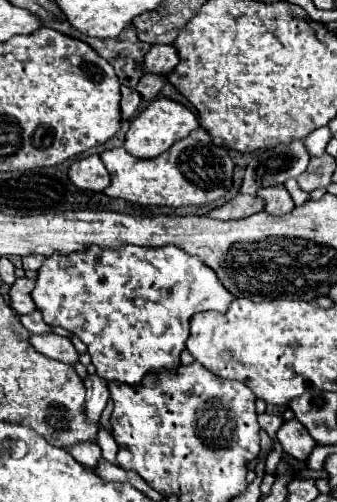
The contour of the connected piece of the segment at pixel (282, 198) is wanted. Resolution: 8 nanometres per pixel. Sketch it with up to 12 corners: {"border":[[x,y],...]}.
{"border":[[283,184],[261,188],[269,216],[293,210],[293,200]]}

